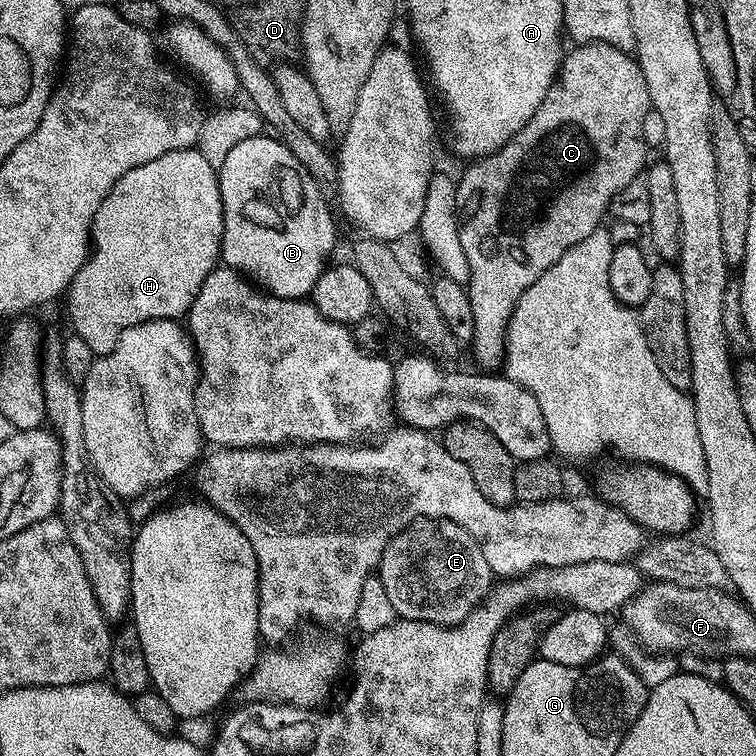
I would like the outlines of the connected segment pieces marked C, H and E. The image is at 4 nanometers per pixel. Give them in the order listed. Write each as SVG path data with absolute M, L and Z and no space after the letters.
M576 44L573 49L569 56L567 53L561 59L560 71L556 74L556 81L550 86L546 98L542 98L542 106L538 106L538 110L534 110L534 118L530 118L530 122L526 122L526 126L522 126L522 130L518 130L518 134L514 134L514 138L510 138L510 142L506 142L494 154L481 156L479 160L471 161L467 165L468 169L465 170L464 177L459 177L456 186L460 251L463 263L466 265L466 272L468 268L466 287L470 298L470 310L474 312L474 334L470 341L470 347L472 347L473 354L476 355L477 362L484 367L481 369L484 370L496 370L503 365L504 341L508 335L508 323L524 291L530 286L534 286L534 282L538 282L538 278L542 278L542 274L546 270L550 270L550 266L554 266L554 262L558 262L558 258L562 258L562 254L566 250L570 250L570 246L582 242L582 238L594 234L594 230L601 227L603 220L600 219L603 218L604 212L606 216L612 199L623 188L630 186L630 182L634 182L634 178L641 175L646 168L642 118L646 118L646 114L650 111L650 105L646 82L642 78L640 65L627 51L615 48L612 44Z
M199 147L170 150L154 162L134 166L106 194L92 223L88 261L78 270L66 293L71 331L96 356L106 356L118 342L122 330L151 320L187 317L190 306L206 278L221 263L224 207L218 170L206 162Z
M423 518L382 550L378 575L397 617L437 626L461 624L494 587L494 573L474 538L453 520Z

